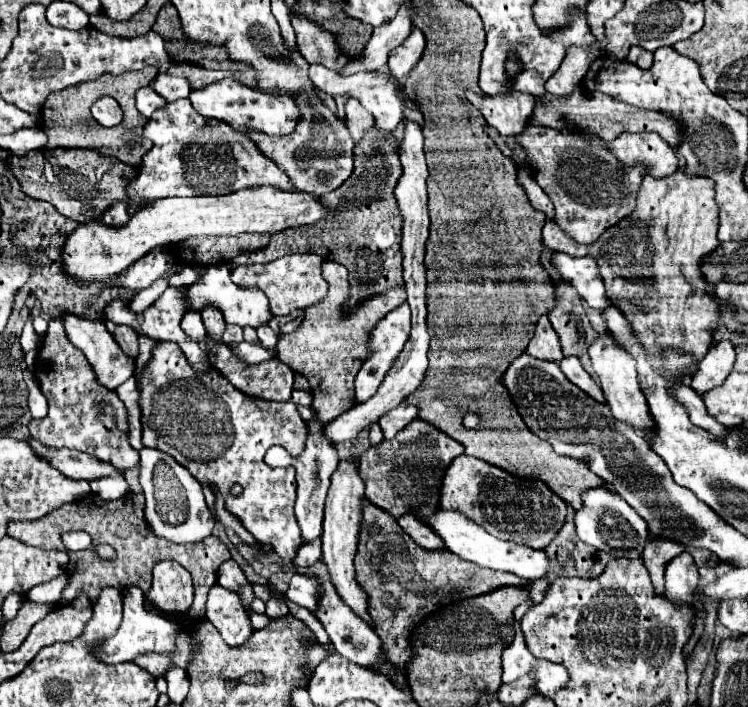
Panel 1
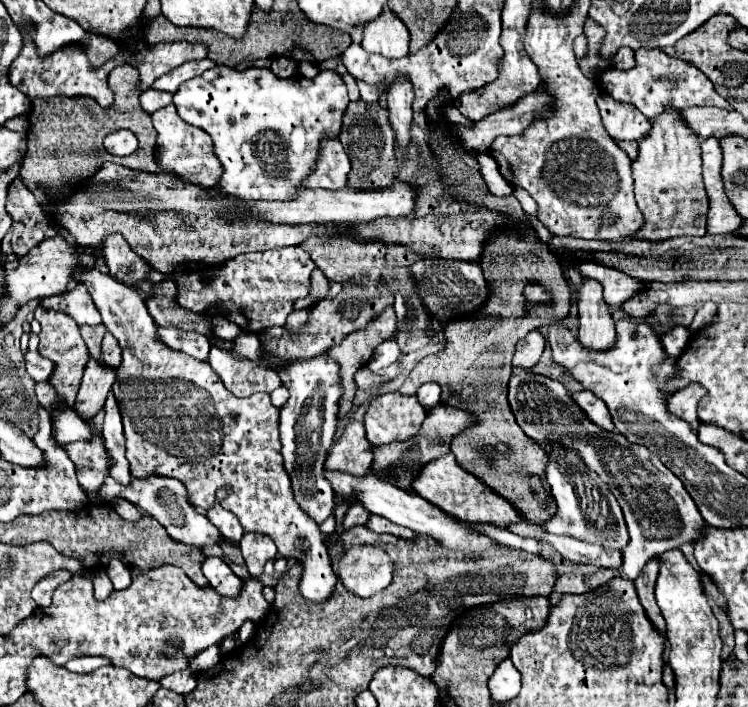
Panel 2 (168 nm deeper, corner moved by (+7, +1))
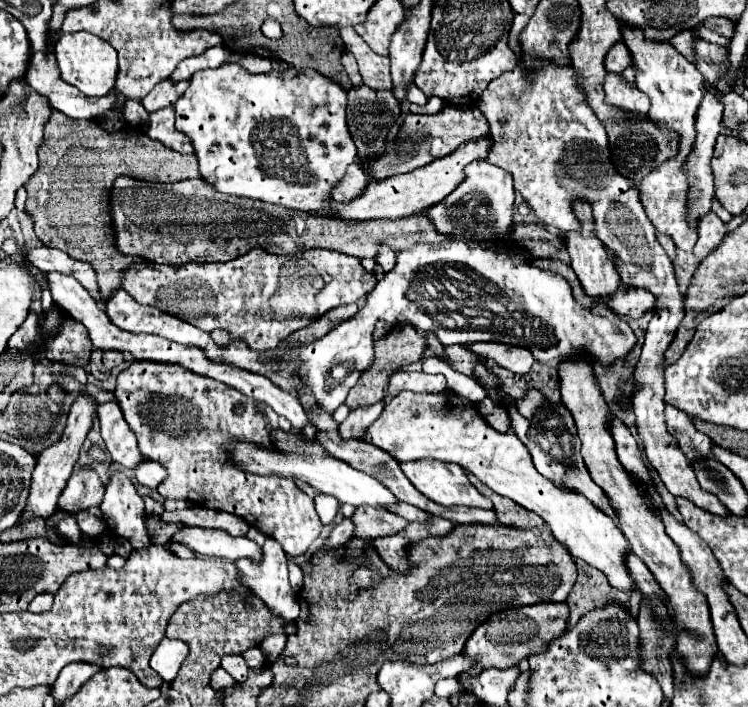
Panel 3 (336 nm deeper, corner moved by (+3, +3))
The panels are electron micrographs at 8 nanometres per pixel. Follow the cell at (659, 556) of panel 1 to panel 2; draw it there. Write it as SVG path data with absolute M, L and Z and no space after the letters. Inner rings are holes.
M653 557L651 561L647 561L647 565L643 567L643 571L639 573L639 577L635 579L635 589L639 595L641 605L645 607L647 617L651 617L651 623L665 633L665 619L659 611L659 605L655 601L655 581L657 581L657 573L659 573L659 561L657 557Z

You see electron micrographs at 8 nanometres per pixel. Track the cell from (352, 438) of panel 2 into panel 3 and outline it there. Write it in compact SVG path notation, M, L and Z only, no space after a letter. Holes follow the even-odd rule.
M375 403L369 407L359 407L349 411L349 417L339 425L339 435L343 435L343 439L359 439L359 435L363 435L363 431L381 415L385 403Z

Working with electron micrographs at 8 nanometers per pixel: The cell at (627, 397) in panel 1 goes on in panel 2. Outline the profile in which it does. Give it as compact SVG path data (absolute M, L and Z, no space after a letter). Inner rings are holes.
M597 281L583 283L583 289L579 295L579 343L585 349L591 349L595 353L605 353L615 347L617 333L615 333L615 321L609 313L607 303L603 301L601 287Z

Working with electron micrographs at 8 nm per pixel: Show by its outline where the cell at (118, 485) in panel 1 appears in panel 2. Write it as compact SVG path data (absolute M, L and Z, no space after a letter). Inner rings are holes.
M149 475L149 477L133 479L131 485L123 487L122 484L116 482L111 476L107 476L98 493L100 498L106 501L116 497L125 497L133 505L139 505L147 515L157 519L167 529L169 537L173 541L177 541L177 543L185 543L185 545L191 545L191 547L207 547L207 545L217 543L219 537L221 537L219 529L203 513L197 513L195 507L189 503L187 489L185 489L185 485L179 479L161 477L161 475Z

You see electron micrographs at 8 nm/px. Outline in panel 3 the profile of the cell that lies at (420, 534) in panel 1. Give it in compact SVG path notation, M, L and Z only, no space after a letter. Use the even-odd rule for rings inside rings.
M357 507L351 521L361 539L377 539L379 535L391 535L391 531L401 531L403 523L407 523L403 517L379 507Z

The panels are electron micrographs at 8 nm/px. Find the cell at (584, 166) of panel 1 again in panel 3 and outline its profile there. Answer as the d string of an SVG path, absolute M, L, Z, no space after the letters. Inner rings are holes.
M543 63L539 69L527 71L523 65L517 65L489 83L477 107L487 117L489 127L497 129L489 163L511 173L515 191L525 197L535 215L545 225L553 225L567 233L571 227L579 227L579 223L575 223L575 215L571 215L569 199L583 195L593 205L599 239L617 259L621 283L653 293L655 315L647 325L643 353L635 373L639 383L639 391L633 397L637 433L643 441L649 463L659 473L671 495L685 497L713 515L731 515L731 511L727 511L715 495L699 487L691 461L679 451L675 437L667 431L663 415L663 351L667 351L671 337L675 337L675 329L683 319L683 295L675 281L673 263L655 239L655 227L645 215L635 185L621 177L611 163L603 123L599 123L591 107L587 107L585 95L575 83L575 69L571 65L555 67L553 63Z

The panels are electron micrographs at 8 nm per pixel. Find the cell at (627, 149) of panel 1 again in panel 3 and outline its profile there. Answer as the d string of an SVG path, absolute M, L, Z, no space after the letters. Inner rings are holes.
M609 73L605 79L605 95L607 101L623 107L625 111L633 111L633 113L647 113L649 111L649 97L639 91L633 83L627 83L621 75Z

